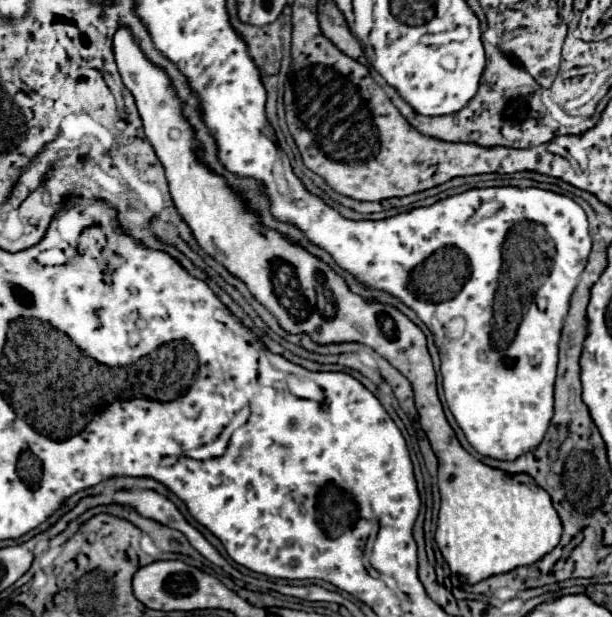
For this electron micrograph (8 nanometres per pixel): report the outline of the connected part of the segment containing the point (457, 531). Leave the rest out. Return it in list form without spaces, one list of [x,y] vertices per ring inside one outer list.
[[[127,28],[117,30],[113,52],[123,84],[135,96],[145,134],[165,168],[173,204],[193,230],[199,248],[225,266],[231,276],[245,282],[253,298],[277,318],[285,332],[307,334],[321,346],[343,342],[367,344],[411,382],[421,426],[439,458],[441,510],[435,540],[451,572],[463,576],[467,584],[477,584],[519,566],[531,566],[549,554],[559,544],[563,532],[549,494],[541,486],[535,488],[527,474],[509,476],[489,468],[459,444],[437,396],[437,376],[421,328],[393,306],[365,302],[325,262],[285,240],[279,232],[263,228],[259,218],[245,208],[243,198],[195,158],[199,142],[189,122],[181,116],[181,104],[169,76],[143,56]]]

